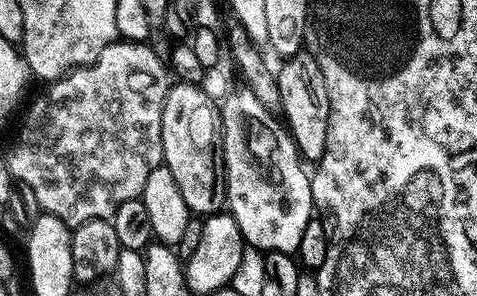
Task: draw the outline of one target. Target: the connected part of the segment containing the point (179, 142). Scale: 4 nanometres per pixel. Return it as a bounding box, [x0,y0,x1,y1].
[161,83,227,218]

